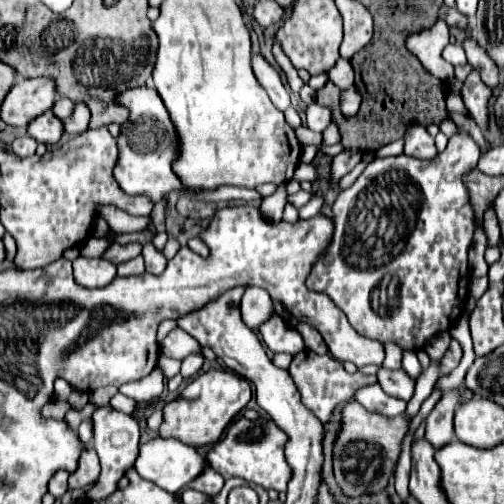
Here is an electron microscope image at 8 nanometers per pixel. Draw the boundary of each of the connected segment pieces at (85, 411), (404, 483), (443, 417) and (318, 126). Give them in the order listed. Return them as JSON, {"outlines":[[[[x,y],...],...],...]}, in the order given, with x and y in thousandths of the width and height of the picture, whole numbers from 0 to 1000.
{"outlines":[[[[175,798],[159,815],[139,813],[129,825],[129,835],[141,851],[153,853],[159,839],[179,829],[190,812],[187,802]]],[[[810,863],[810,871],[802,875],[798,907],[794,907],[790,927],[786,927],[786,938],[782,938],[782,950],[786,950],[786,974],[790,974],[790,982],[794,982],[802,994],[806,994],[806,986],[810,986],[810,946],[813,946],[813,923],[817,923],[813,875],[817,875],[817,867]]],[[[893,780],[881,784],[869,804],[857,812],[857,819],[845,831],[845,875],[853,875],[853,883],[861,891],[877,891],[881,883],[889,883],[901,871],[901,819],[909,808],[909,784]]],[[[615,204],[611,216],[607,216],[607,248],[619,256],[619,260],[643,260],[659,240],[659,228],[655,228],[655,216],[647,212],[635,212],[627,204]]]]}

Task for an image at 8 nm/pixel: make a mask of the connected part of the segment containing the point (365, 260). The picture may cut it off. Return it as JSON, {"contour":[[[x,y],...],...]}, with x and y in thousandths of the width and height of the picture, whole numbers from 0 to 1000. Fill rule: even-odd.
{"contour":[[[913,260],[889,280],[885,300],[857,319],[817,315],[810,308],[746,312],[726,327],[706,363],[679,379],[659,411],[663,470],[655,494],[631,514],[607,565],[619,577],[651,585],[690,629],[694,645],[722,669],[774,677],[798,692],[833,696],[865,661],[893,653],[917,625],[929,565],[929,494],[944,454],[933,379],[917,351],[944,335],[952,296],[933,268]]]}

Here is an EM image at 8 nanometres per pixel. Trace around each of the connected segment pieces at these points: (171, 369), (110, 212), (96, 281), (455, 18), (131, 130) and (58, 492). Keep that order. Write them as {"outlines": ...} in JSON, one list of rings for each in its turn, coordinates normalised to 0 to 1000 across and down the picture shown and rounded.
{"outlines":[[[[317,708],[317,720],[313,724],[321,724],[329,752],[337,752],[337,748],[345,748],[345,744],[357,740],[357,720],[353,716],[337,716],[333,708]]],[[[222,407],[214,411],[194,411],[194,423],[210,435],[214,450],[230,462],[262,462],[262,458],[286,458],[294,446],[302,446],[302,431],[290,427],[290,431],[266,431],[266,427],[254,427],[250,419],[242,415],[230,415]]],[[[155,506],[147,514],[147,554],[163,569],[210,569],[230,550],[230,526],[210,514]]],[[[889,18],[885,22],[885,42],[889,42],[893,54],[909,54],[909,58],[925,58],[929,54],[929,38],[917,26],[909,26],[905,18]]],[[[274,173],[242,185],[242,192],[234,192],[234,204],[258,216],[254,248],[242,256],[242,268],[234,272],[238,308],[234,327],[226,331],[226,351],[234,367],[242,367],[242,375],[258,387],[294,387],[306,403],[321,399],[345,375],[365,379],[361,363],[341,339],[341,319],[349,308],[345,248],[313,185],[298,173]]],[[[115,935],[115,938],[99,950],[99,958],[95,958],[95,974],[99,974],[111,990],[119,990],[119,986],[135,974],[135,938],[131,938],[131,935]]]]}

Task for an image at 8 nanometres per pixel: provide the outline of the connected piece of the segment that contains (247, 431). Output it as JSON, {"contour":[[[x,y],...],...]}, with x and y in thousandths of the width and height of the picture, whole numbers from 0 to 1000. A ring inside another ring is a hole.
{"contour":[[[472,827],[448,851],[448,863],[440,863],[440,871],[413,895],[409,915],[444,950],[480,946],[488,954],[520,962],[528,972],[567,976],[579,938],[563,911],[563,883],[567,883],[567,859],[560,859],[560,851],[552,851],[544,843],[544,835],[536,835],[528,827],[512,827],[508,835]]]}

